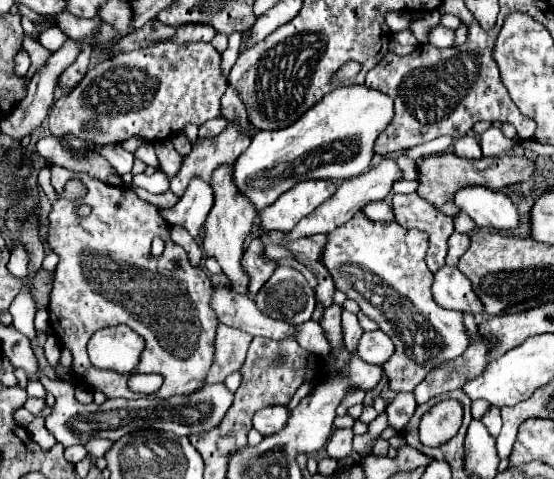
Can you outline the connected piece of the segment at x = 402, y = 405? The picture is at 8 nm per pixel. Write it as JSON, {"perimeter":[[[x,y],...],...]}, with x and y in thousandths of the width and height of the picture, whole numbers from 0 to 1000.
{"perimeter":[[[722,820],[715,833],[697,850],[700,866],[700,891],[711,891],[715,904],[726,904],[726,891],[733,891],[733,879],[744,871],[747,850],[747,825],[744,820]]]}

